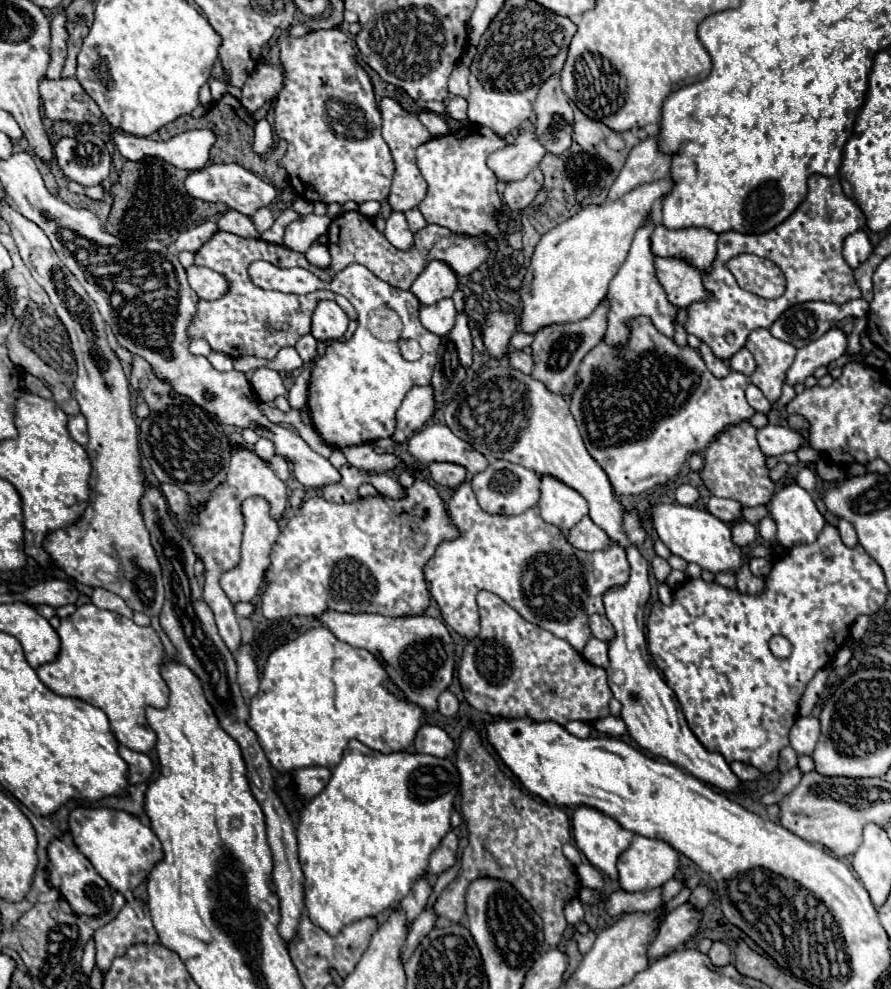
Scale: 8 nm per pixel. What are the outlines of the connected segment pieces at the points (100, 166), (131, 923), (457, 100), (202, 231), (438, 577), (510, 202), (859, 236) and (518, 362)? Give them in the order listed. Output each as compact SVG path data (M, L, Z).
M91 132L75 138L61 138L55 144L55 156L63 174L83 186L101 184L111 172L107 144L101 136Z
M131 900L125 904L119 914L93 934L97 944L97 966L107 972L113 958L121 956L131 944L153 944L159 940L147 906L141 900Z
M456 96L447 104L446 114L455 120L464 121L467 119L467 108L466 99Z
M205 220L205 222L201 222L201 224L185 230L185 232L173 242L173 248L175 248L177 254L183 252L183 250L187 250L187 252L197 252L197 250L201 248L201 244L203 244L205 240L209 240L217 230L219 230L219 228L217 228L215 222Z
M469 480L455 490L447 508L461 536L443 542L423 568L425 582L439 604L445 624L467 640L475 638L479 634L475 598L481 590L489 590L513 606L525 620L553 632L581 652L591 638L587 616L603 614L603 594L629 578L625 550L609 544L601 552L581 552L569 546L557 526L547 524L539 516L537 506L517 516L489 514L479 508Z
M533 168L523 180L507 182L505 192L503 192L503 202L511 210L523 210L529 202L533 202L541 186L543 186L543 174L539 168Z
M857 230L845 238L843 256L851 268L857 268L861 262L865 262L871 252L873 252L873 246L863 230Z
M513 350L509 354L509 362L511 362L513 368L517 368L517 370L521 370L525 374L531 374L533 372L533 364L535 364L533 356L529 356L529 354L521 352L521 350Z

